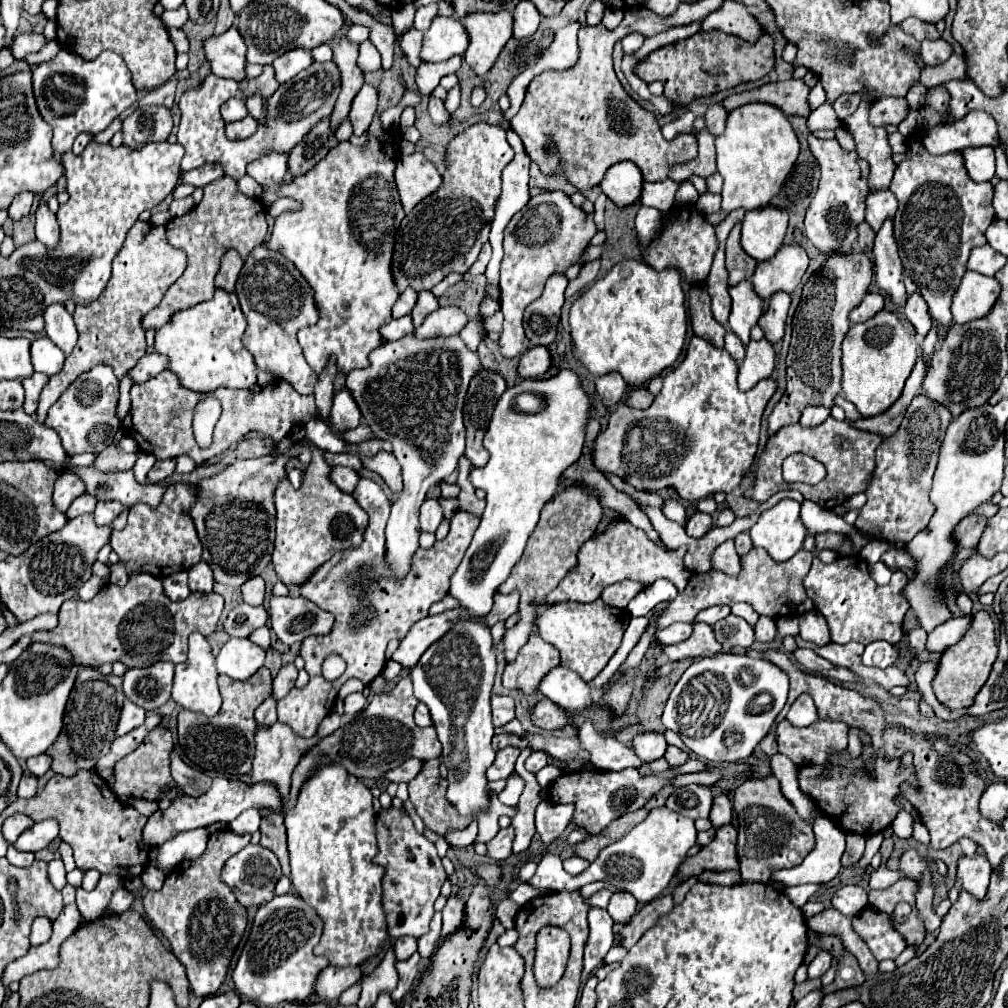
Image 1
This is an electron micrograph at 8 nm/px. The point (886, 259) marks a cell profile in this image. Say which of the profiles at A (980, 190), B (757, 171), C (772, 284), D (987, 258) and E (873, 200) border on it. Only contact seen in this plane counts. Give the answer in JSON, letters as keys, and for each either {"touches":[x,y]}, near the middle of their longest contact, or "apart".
{"A":{"touches":[898,249]},"B":"apart","C":"apart","D":"apart","E":{"touches":[884,223]}}

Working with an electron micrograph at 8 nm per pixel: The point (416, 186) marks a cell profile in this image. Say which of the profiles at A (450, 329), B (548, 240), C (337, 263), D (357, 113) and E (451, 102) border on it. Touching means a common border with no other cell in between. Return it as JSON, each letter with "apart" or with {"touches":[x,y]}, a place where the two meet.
{"A":"apart","B":"apart","C":{"touches":[397,188]},"D":"apart","E":"apart"}

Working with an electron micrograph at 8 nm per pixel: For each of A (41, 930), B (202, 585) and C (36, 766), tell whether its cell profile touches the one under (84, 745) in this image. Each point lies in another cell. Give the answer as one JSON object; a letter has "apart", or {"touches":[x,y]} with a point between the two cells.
{"A":"apart","B":"apart","C":{"touches":[50,758]}}

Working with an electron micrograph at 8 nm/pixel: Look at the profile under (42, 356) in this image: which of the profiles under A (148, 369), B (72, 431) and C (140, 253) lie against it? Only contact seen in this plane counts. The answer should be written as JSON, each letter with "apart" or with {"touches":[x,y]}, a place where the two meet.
{"A":"apart","B":"apart","C":{"touches":[61,369]}}

